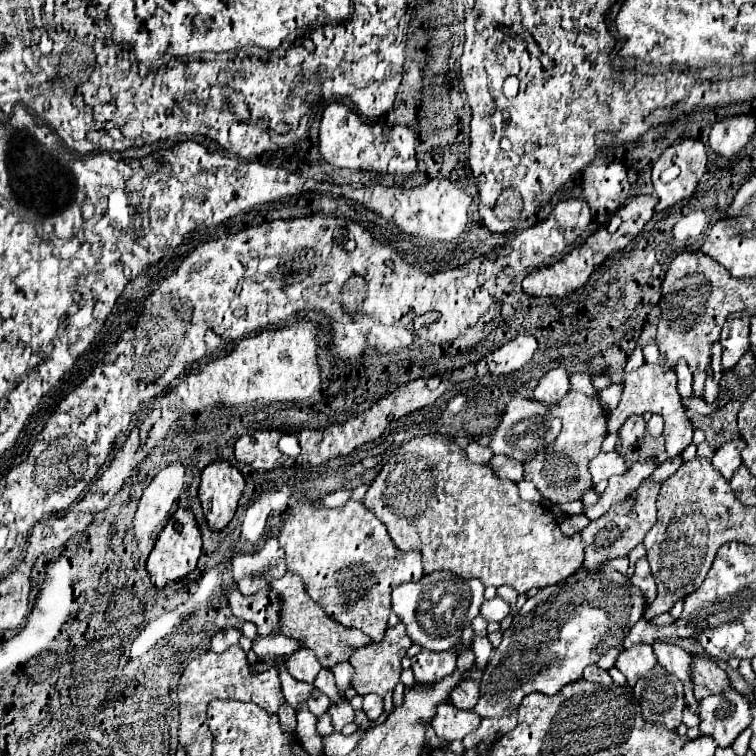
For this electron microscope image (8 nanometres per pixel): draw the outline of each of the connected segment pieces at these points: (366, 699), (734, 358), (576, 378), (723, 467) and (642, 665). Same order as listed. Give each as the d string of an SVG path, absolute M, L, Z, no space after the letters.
M375 694L363 696L363 710L367 712L367 718L371 722L375 722L383 714L383 698L375 696Z
M735 312L735 314L731 314L727 318L727 322L723 326L723 332L721 332L723 372L733 370L739 364L741 356L751 350L751 342L749 342L749 318L751 316L747 312Z
M571 374L571 388L573 388L573 390L579 390L579 392L583 392L583 394L587 392L587 396L597 398L597 390L593 388L589 374Z
M735 438L735 440L729 440L725 442L721 448L715 450L715 456L711 458L713 466L729 480L733 476L733 472L741 466L741 458L739 458L739 452L743 450L745 442L743 438Z
M633 644L631 648L625 648L615 660L615 668L629 680L629 686L635 686L637 680L643 678L655 664L655 652L647 644Z

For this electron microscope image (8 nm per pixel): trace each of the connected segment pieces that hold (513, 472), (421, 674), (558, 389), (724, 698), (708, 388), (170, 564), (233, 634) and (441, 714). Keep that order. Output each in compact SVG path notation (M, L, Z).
M493 456L489 460L489 466L501 478L509 478L513 482L521 482L523 480L523 470L521 470L523 466L515 458L509 458L509 456Z
M455 646L445 652L431 652L423 648L417 656L411 658L411 662L413 662L411 668L415 672L415 680L431 686L455 670L455 662L457 662Z
M555 366L539 380L539 384L533 390L533 398L549 406L551 402L563 398L567 392L569 392L569 374L563 366Z
M735 688L699 700L699 730L711 734L717 746L731 746L733 740L751 724L749 700Z
M709 368L707 370L707 380L705 380L705 388L703 388L703 400L707 402L707 404L715 404L717 402L717 398L719 398L719 384L713 380L713 368Z
M179 508L171 520L167 522L167 526L163 528L163 532L159 534L149 560L147 560L147 572L151 576L151 580L155 582L155 586L165 586L169 580L181 580L185 578L189 572L195 570L197 560L201 554L201 532L195 520L195 514L189 510Z
M237 628L219 630L217 634L213 634L211 644L209 644L209 650L213 650L213 652L223 652L223 650L227 650L229 646L237 644L239 638L241 638L241 630L237 630Z
M441 702L437 708L437 716L433 720L433 730L443 740L463 740L467 734L477 730L481 718L467 710L459 710L449 702Z

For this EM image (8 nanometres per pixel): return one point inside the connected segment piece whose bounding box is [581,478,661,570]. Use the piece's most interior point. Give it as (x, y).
(616, 533)

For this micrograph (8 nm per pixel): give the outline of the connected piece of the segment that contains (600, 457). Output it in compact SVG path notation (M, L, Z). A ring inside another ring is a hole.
M607 452L607 454L597 454L591 462L589 462L589 474L593 484L601 482L601 480L609 480L615 474L623 474L627 472L627 464L625 458L619 458L615 452Z

